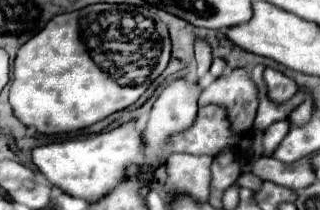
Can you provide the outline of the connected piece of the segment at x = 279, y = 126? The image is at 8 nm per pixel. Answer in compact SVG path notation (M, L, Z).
M278 121L278 123L270 125L270 129L268 129L268 139L270 139L270 143L266 143L266 149L264 149L266 155L272 155L274 147L288 135L288 129L290 129L290 127L288 127L286 121Z

